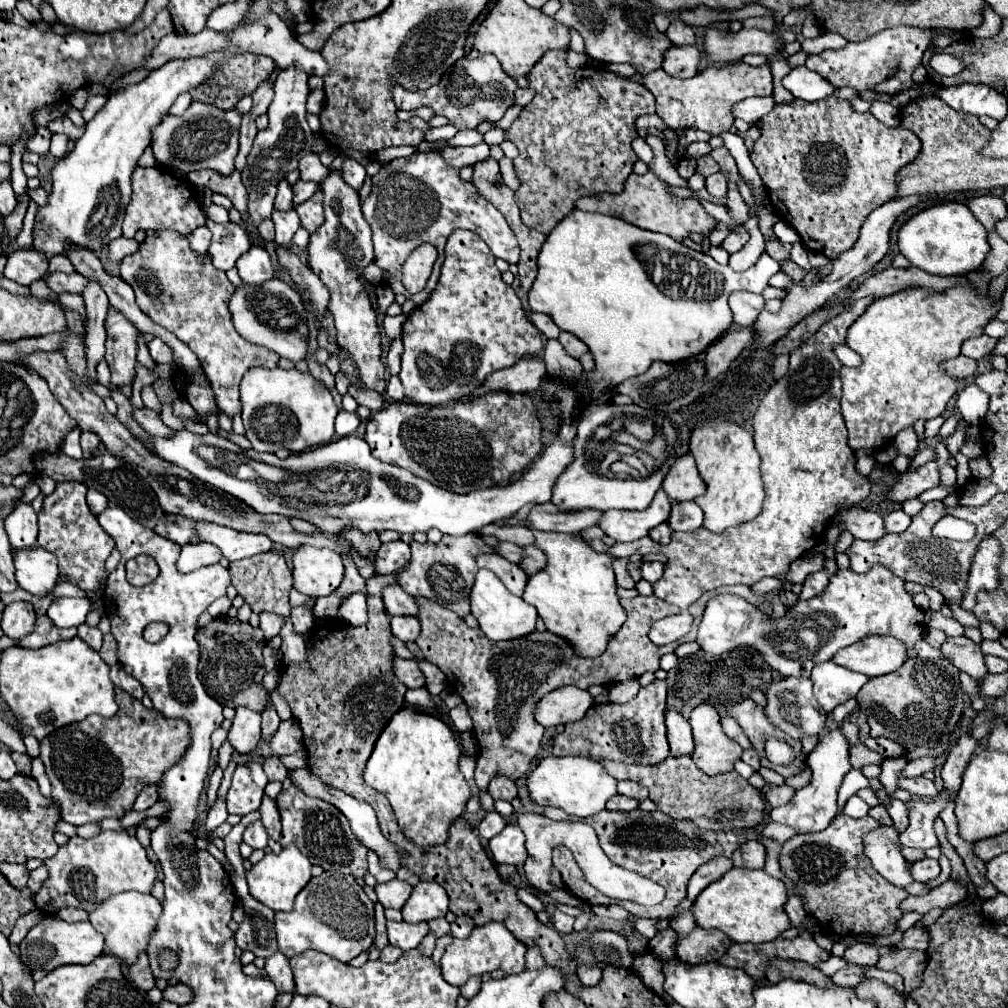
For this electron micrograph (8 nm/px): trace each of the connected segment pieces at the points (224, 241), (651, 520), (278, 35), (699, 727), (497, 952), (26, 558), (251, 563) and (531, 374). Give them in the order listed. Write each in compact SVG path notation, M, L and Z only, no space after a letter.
M206 208L202 210L206 216L206 226L213 232L213 242L209 246L213 266L219 270L231 270L237 258L251 248L249 234L237 224L215 224L207 217Z
M659 490L655 500L649 508L637 510L607 510L599 526L605 530L607 536L615 538L617 542L633 542L647 536L651 528L661 522L669 520L673 500L667 496L665 490Z
M277 14L267 16L267 20L263 20L263 24L251 24L251 28L243 28L243 32L239 32L239 36L235 36L235 40L239 40L239 44L243 44L243 52L251 52L251 54L263 54L269 56L281 70L299 64L307 76L327 76L331 72L331 66L327 64L327 60L323 60L321 52L313 52L309 48L305 48L303 44L299 44L291 32L291 28L287 26L285 20L281 20Z
M701 704L691 712L689 722L695 738L691 758L697 768L709 776L731 772L733 764L741 758L743 748L723 732L717 710L711 704Z
M487 922L483 926L475 926L467 938L453 938L447 946L441 960L441 974L453 986L463 986L469 976L481 976L493 970L503 970L505 974L519 974L525 968L525 944L519 942L505 924Z
M39 546L15 550L13 562L15 562L17 584L23 590L43 596L57 584L59 570L57 570L57 560L55 556L51 556L51 552Z
M269 552L269 556L251 556L247 560L231 562L229 572L231 572L233 586L237 588L239 596L243 596L247 604L251 604L255 614L273 612L273 614L289 616L289 610L291 610L289 588L293 584L293 578L291 578L291 570L281 552Z
M529 356L529 358L521 358L515 366L511 368L503 368L495 374L491 374L483 388L479 388L477 394L473 396L481 396L489 390L505 390L505 392L535 392L539 388L541 378L545 376L547 368L543 358L539 356Z

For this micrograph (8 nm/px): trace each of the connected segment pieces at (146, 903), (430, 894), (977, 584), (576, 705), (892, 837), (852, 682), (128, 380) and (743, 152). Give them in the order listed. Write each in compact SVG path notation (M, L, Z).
M119 892L99 904L89 914L89 922L105 936L105 944L115 956L123 958L127 964L133 964L135 956L139 956L139 952L147 948L151 928L155 928L159 914L161 902L155 896L143 892Z
M419 882L413 888L411 898L401 908L405 922L427 922L433 918L443 918L447 914L447 892L435 882Z
M989 536L979 544L967 576L967 592L961 602L961 606L967 612L973 612L977 604L977 592L993 592L999 586L997 564L999 564L999 544L995 544L995 538Z
M563 686L549 692L535 710L535 720L543 726L557 726L567 722L577 722L593 706L593 698L587 690L575 686Z
M893 826L877 828L865 836L865 854L879 874L883 874L891 884L905 888L913 878L907 870L907 860L899 852L897 836L899 834Z
M827 660L813 668L811 680L813 680L813 692L821 708L831 712L835 706L857 696L857 692L869 680L869 676L839 666L833 660Z
M109 308L107 320L107 342L105 342L105 360L111 370L111 382L115 386L131 386L135 380L135 364L137 364L137 336L135 326L119 316L113 308Z
M721 132L719 138L723 140L723 146L725 146L725 148L731 152L731 156L735 158L743 180L745 180L749 186L761 186L759 174L757 174L757 170L753 168L753 162L751 162L751 158L749 158L749 148L745 146L743 138L739 138L737 134L731 134L731 132Z

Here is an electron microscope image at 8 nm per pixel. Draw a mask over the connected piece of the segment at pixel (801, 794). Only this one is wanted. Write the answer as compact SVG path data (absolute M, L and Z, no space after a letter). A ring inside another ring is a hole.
M835 728L831 732L827 732L819 744L815 746L815 750L809 754L809 760L807 760L813 776L811 776L811 782L799 790L795 790L793 798L783 804L783 806L777 806L771 810L771 818L775 822L781 822L781 824L789 824L791 828L795 828L799 834L805 834L805 832L819 832L819 830L825 830L829 826L829 822L837 816L837 792L839 792L839 786L845 778L845 774L851 770L851 762L849 762L849 742L847 738L843 736L841 728Z

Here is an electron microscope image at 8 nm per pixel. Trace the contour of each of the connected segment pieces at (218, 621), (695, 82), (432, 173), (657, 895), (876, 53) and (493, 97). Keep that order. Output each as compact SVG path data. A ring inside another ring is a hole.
M215 618L211 624L199 628L197 642L201 648L199 658L199 680L207 688L207 692L221 704L221 706L247 706L255 710L263 710L267 702L267 692L261 686L261 678L265 674L261 650L265 646L265 638L261 628L253 628L247 622L237 618Z
M733 62L723 68L709 66L687 80L673 78L660 68L644 76L643 85L655 97L656 114L669 128L697 128L717 136L721 130L729 130L733 126L733 116L729 114L731 106L749 96L771 96L773 80L769 64L755 68L745 62Z
M439 152L413 154L409 158L397 158L387 162L373 176L373 190L361 208L373 230L375 264L383 270L383 280L389 284L389 288L395 294L403 294L405 298L411 298L417 306L423 304L429 298L431 290L435 288L439 280L439 268L443 264L443 246L449 234L457 228L467 228L479 234L485 240L485 244L489 244L491 252L497 258L503 258L509 264L517 264L519 260L519 246L517 246L515 234L511 232L503 214L495 210L493 204L483 200L475 192L471 182L467 188L467 182L459 178L459 170L447 166L443 158L439 156ZM423 224L429 224L429 226L423 228ZM423 242L431 242L433 246L437 246L439 258L433 266L433 274L427 286L417 294L409 294L401 284L399 270L405 258L409 256L409 252Z
M517 812L515 818L517 818L519 828L527 836L525 846L527 846L529 858L525 862L525 874L527 874L527 880L531 882L531 886L535 886L537 890L551 892L555 888L563 888L561 876L551 864L551 852L557 846L567 846L569 850L573 850L573 856L575 856L585 880L593 888L597 888L601 894L605 894L609 898L617 898L617 900L639 902L639 904L645 904L645 906L659 904L665 898L663 886L659 886L653 880L647 880L647 878L643 878L643 876L639 876L631 870L625 870L625 868L613 864L607 858L607 854L599 848L595 830L589 824L585 824L585 822L557 822L557 820L551 820L543 814L535 814L535 812Z
M895 26L863 42L847 42L845 48L823 50L821 54L813 54L807 58L805 66L821 74L835 88L851 86L855 90L873 90L877 94L893 96L911 88L913 70L921 64L923 52L929 48L929 44L933 44L935 36L937 32L931 28Z
M481 54L473 60L463 56L443 74L439 84L427 90L407 90L395 80L391 80L389 90L399 110L417 110L417 108L427 106L435 114L445 116L449 124L453 124L457 130L467 130L467 128L477 128L485 120L491 120L491 122L501 120L505 110L513 106L513 94L517 90L517 80L503 72L499 60L495 60L493 54Z

